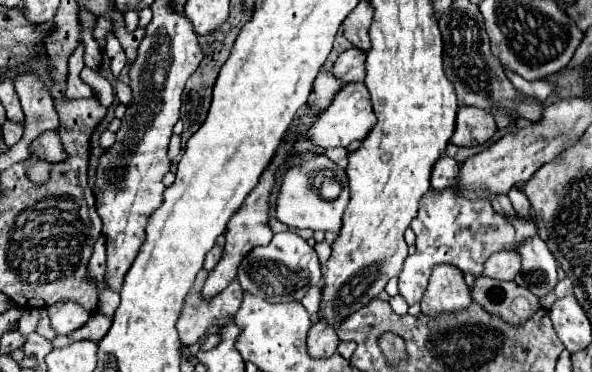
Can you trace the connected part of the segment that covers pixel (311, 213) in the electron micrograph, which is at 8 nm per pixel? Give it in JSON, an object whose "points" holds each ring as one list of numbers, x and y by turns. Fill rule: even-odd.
{"points":[[317,155,315,159,305,161,303,165,295,165,289,167,283,177,281,177,281,187,279,187,279,197,277,197,277,209,275,209,275,217,289,225,289,227,297,227,297,229,313,229,313,231,341,231,341,219,343,213,349,205,349,187,347,187,347,177,343,175,345,171,339,169,329,157,325,155],[321,169,335,169,335,175,341,179,343,191,335,201,325,201,319,197,319,193,315,191,315,187,311,185,313,177,317,171]]}

